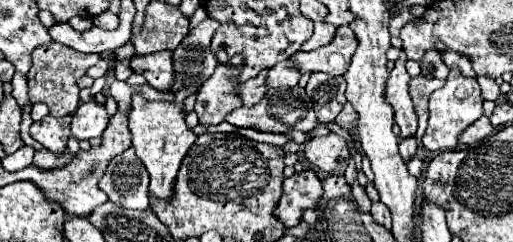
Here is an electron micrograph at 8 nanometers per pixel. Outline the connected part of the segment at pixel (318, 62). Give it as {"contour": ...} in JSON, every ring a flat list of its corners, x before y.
{"contour":[[341,25,341,27,337,27,337,33,329,45,309,51,309,53,297,51,295,55,289,57,289,61,303,75,323,71,323,73,331,73,337,77,347,71,347,65,351,63,351,53,355,51,355,45,357,45,355,33,347,25]]}

